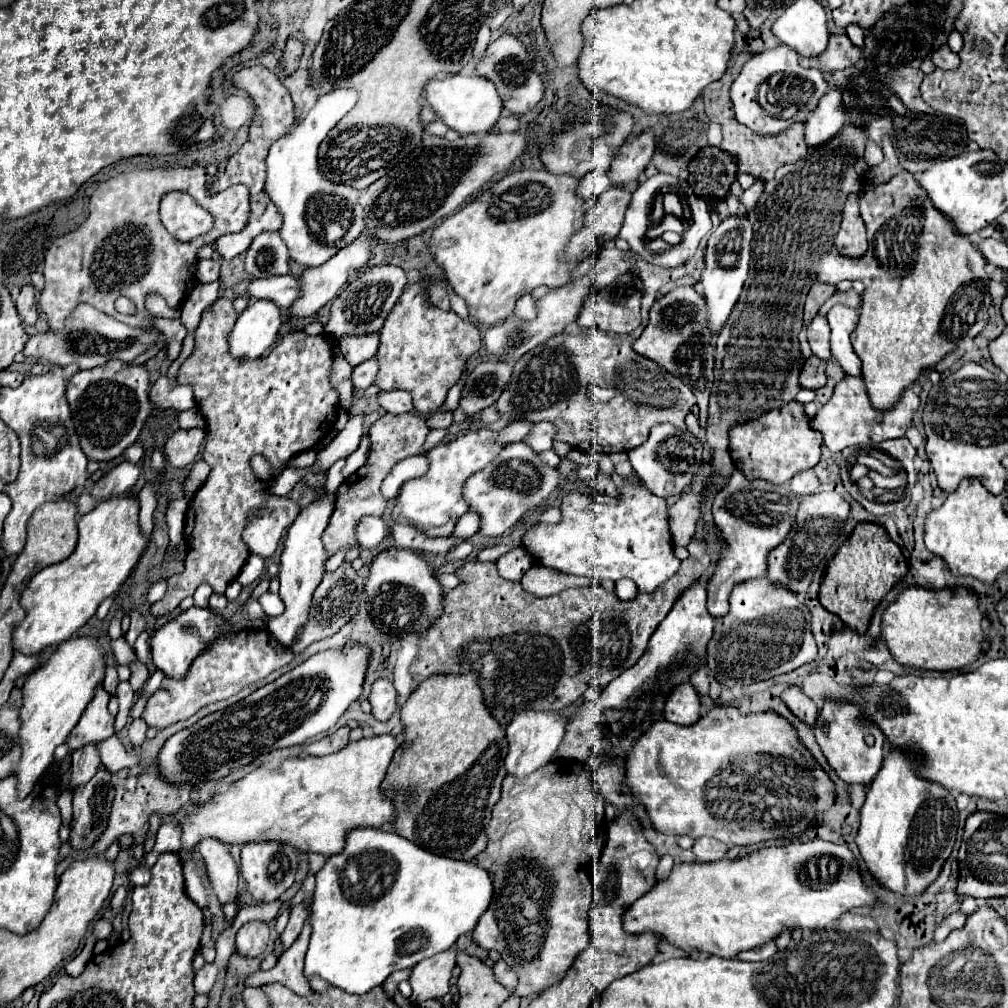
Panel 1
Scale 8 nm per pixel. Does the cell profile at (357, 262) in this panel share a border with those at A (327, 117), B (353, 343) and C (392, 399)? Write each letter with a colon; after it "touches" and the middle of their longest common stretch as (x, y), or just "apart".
A: touches (334, 254)
B: apart
C: apart

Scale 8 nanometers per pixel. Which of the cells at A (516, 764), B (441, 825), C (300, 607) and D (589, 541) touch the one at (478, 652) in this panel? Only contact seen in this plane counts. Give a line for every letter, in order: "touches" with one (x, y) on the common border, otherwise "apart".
A: touches (531, 710)
B: touches (479, 690)
C: apart
D: touches (663, 583)

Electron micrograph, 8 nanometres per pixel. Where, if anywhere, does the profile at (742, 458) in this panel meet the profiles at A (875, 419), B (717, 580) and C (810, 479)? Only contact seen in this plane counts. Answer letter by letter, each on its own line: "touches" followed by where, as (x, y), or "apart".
A: touches (816, 430)
B: touches (759, 478)
C: touches (798, 474)

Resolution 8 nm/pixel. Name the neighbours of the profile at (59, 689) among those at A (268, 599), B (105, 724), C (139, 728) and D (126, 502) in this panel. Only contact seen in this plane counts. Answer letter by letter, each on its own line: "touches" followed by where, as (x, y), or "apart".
A: apart
B: touches (83, 711)
C: apart
D: touches (60, 643)

